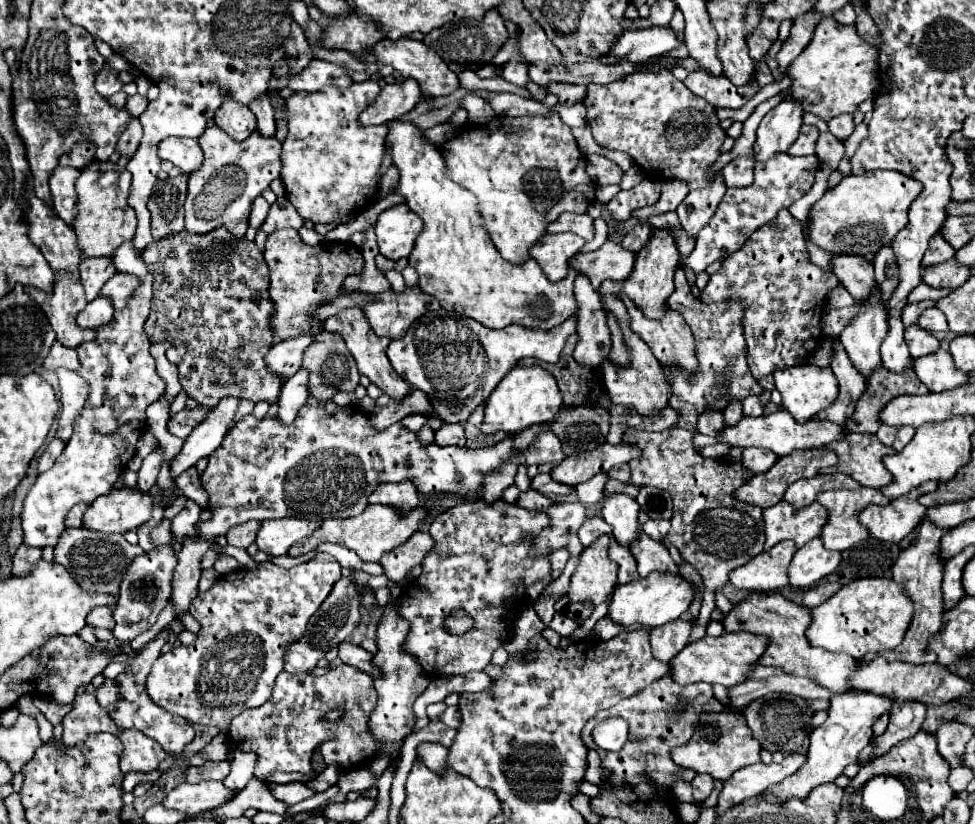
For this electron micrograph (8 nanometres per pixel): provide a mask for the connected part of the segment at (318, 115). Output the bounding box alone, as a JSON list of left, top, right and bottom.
[280,80,388,224]

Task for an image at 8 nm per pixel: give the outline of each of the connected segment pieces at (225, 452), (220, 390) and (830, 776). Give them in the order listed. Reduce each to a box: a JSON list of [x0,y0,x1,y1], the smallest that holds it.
[[170,398,548,616],[142,230,282,406],[758,692,892,802]]

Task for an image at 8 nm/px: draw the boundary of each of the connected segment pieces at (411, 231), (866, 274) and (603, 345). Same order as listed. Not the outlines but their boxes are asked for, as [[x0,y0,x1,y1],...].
[[376,204,422,262],[832,254,876,302],[574,274,610,366]]

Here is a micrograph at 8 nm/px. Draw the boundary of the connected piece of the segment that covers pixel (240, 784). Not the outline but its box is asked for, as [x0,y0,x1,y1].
[224,750,256,790]

